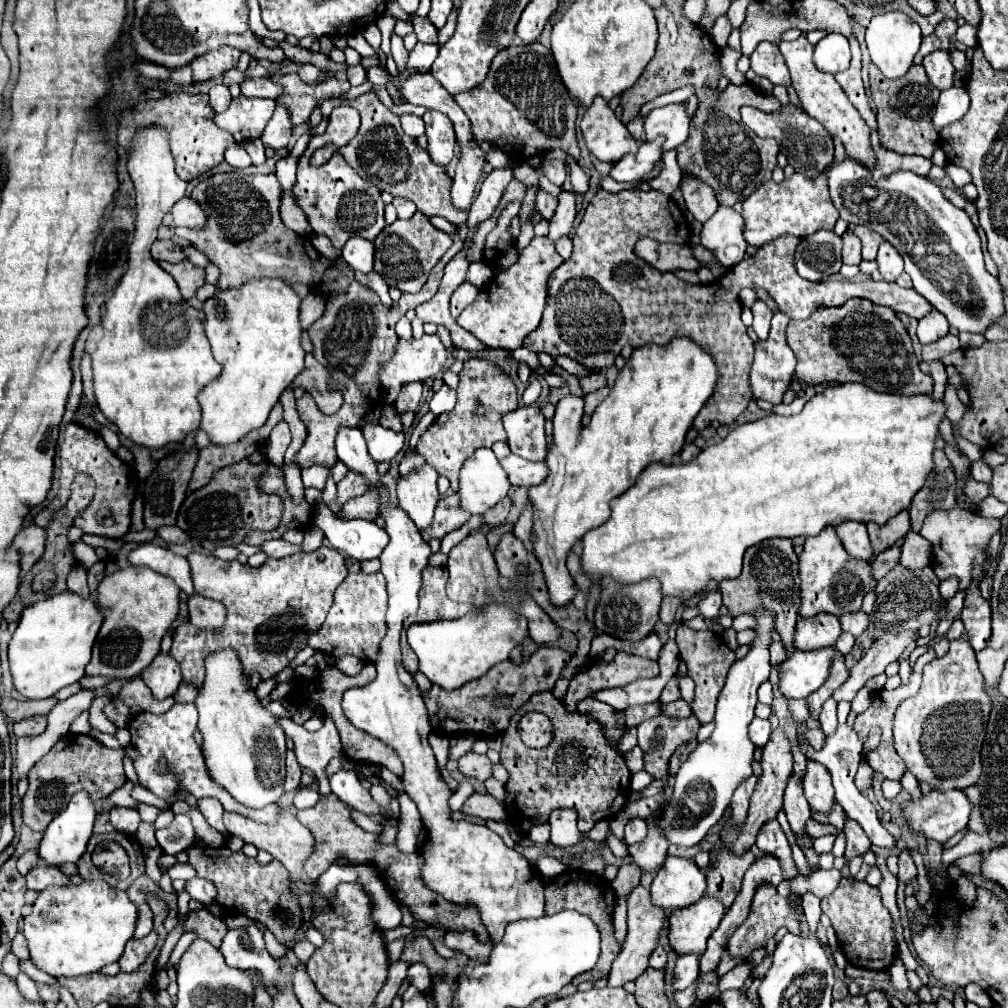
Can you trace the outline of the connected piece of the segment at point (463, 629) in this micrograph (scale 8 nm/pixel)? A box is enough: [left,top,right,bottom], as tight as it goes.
[408,602,528,690]

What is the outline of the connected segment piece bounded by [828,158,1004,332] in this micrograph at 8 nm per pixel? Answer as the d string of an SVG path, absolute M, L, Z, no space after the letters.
M846 158L840 164L830 164L828 168L828 186L830 186L830 198L834 206L840 212L840 218L850 224L862 224L870 226L874 232L884 236L904 258L906 272L910 274L914 282L914 290L920 292L938 312L942 312L950 326L958 328L960 332L984 332L1004 314L1004 296L1002 286L998 278L988 274L984 266L984 256L980 248L980 236L968 218L968 214L960 208L956 208L952 202L948 202L940 190L938 184L932 180L912 174L912 172L896 172L888 178L874 180L872 174L860 166L858 162L852 162Z

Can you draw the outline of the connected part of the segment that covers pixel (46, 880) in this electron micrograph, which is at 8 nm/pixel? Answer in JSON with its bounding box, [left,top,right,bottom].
[26,864,70,890]

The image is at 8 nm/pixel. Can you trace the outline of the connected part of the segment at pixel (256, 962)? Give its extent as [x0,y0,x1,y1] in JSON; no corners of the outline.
[220,926,280,988]

